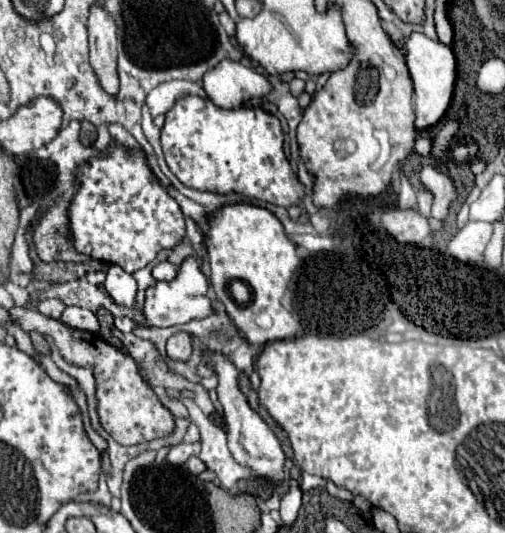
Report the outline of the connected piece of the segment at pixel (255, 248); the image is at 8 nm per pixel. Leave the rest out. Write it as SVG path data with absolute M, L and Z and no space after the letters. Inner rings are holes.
M248 202L224 204L208 218L204 246L212 270L210 282L216 296L226 306L234 324L246 334L250 344L290 340L304 334L302 324L296 322L294 316L280 304L280 298L288 288L288 280L298 266L296 246L284 232L282 222L270 210ZM232 280L242 280L250 286L252 298L248 304L242 306L230 296L228 288Z

